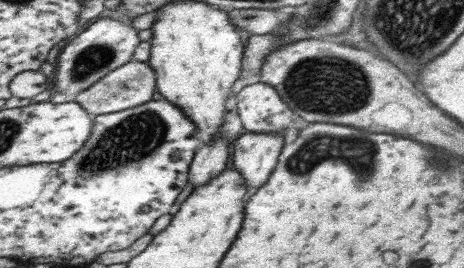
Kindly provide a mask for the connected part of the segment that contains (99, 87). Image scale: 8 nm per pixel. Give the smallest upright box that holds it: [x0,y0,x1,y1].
[74,61,156,117]

